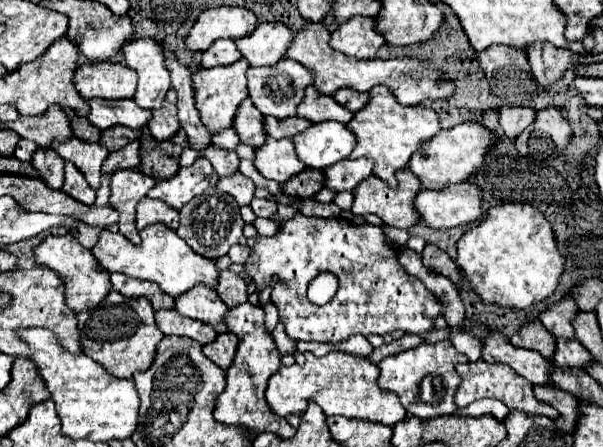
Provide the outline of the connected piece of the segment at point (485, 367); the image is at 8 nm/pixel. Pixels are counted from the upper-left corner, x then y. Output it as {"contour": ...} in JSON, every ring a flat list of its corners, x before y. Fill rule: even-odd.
{"contour":[[477,360,477,362,467,362,467,364,457,364,457,372,461,374,461,384,455,392,455,404,459,408,469,406,471,402,479,400,479,398,495,398,501,400,503,404,507,404,511,410,521,410,525,414,539,414,539,416,549,416,551,420,559,418,559,412,555,412,551,406,539,402,533,394,533,384,519,376,511,366,507,364,489,364,485,360]]}

